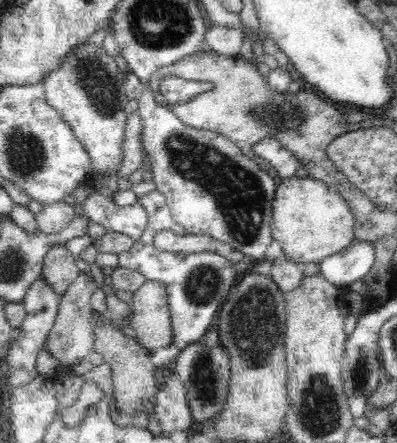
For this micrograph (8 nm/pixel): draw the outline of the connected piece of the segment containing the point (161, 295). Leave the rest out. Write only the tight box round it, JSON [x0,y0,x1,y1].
[128,281,173,351]

